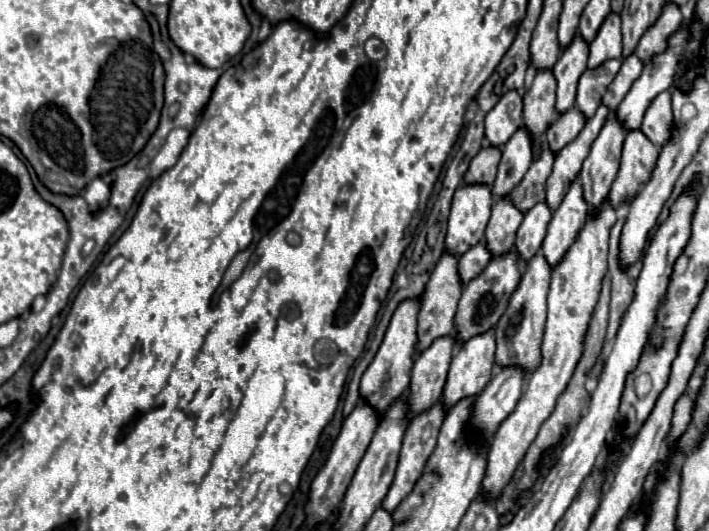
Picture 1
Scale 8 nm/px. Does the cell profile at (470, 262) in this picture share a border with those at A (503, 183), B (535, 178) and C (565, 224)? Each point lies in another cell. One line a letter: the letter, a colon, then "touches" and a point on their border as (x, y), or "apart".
A: apart
B: apart
C: apart

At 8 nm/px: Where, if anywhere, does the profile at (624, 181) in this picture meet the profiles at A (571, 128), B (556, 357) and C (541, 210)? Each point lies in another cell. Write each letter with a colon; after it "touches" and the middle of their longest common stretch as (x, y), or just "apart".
A: apart
B: touches (612, 203)
C: apart

